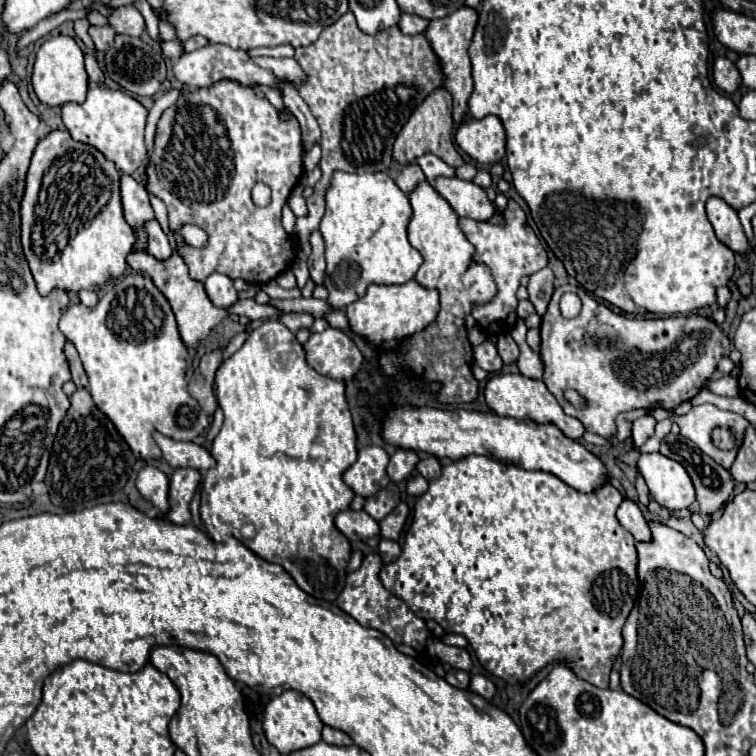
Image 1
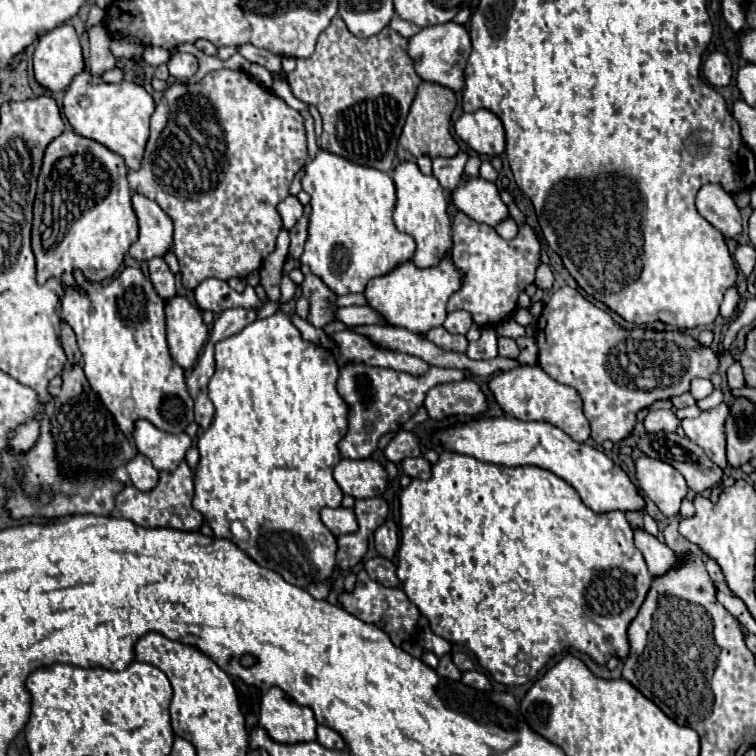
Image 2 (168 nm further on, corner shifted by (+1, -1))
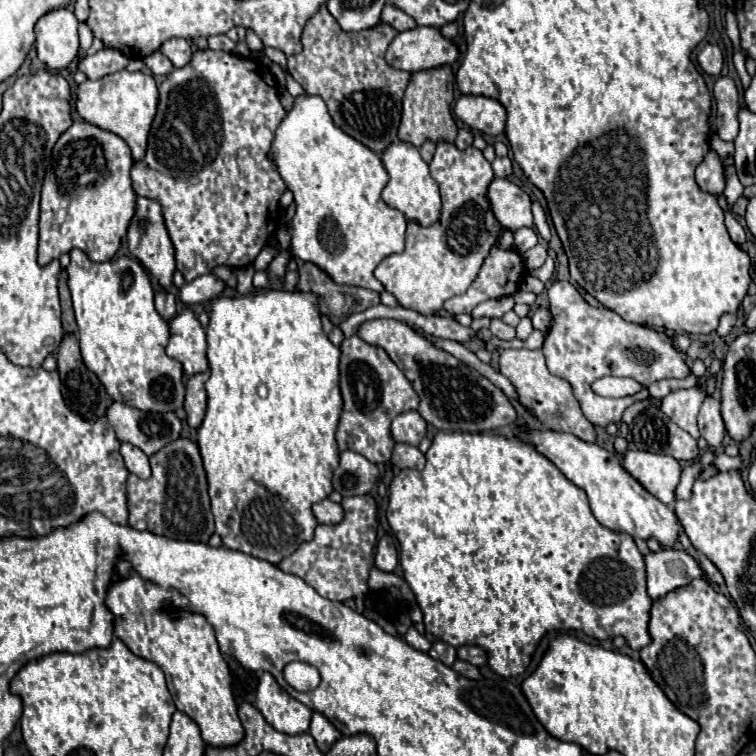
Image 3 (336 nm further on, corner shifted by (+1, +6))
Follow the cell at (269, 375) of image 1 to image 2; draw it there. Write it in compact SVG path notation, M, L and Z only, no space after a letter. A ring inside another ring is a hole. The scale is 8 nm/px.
M276 312L270 318L264 320L256 320L252 324L248 324L242 332L230 336L228 340L222 340L216 344L216 372L210 378L208 384L208 396L216 408L212 426L198 438L198 450L200 450L200 462L194 474L194 508L206 518L206 522L210 524L212 532L216 538L232 538L230 536L230 522L232 520L242 520L244 526L250 532L250 540L248 542L238 542L238 546L260 566L270 568L274 572L278 572L286 582L300 586L300 588L308 588L310 584L318 584L324 580L330 580L336 568L336 536L322 524L320 520L320 510L330 506L330 508L338 508L342 504L342 490L336 484L336 480L332 478L332 470L334 466L340 462L340 450L338 450L338 442L340 438L344 438L346 430L348 430L348 406L342 400L342 396L336 390L336 382L338 382L340 372L336 370L336 362L334 358L320 346L312 344L312 342L304 342L300 338L300 332L294 328L294 324L290 322L290 318L282 312Z

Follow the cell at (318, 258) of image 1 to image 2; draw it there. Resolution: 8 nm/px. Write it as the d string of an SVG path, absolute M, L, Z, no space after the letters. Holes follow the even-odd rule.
M304 266L304 282L302 282L302 294L310 300L310 314L308 314L308 322L316 328L322 328L324 324L334 320L334 298L336 294L316 276L308 270L308 266Z

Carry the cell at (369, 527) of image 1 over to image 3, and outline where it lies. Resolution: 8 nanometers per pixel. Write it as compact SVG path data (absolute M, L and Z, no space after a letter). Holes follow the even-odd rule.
M324 499L324 501L318 501L312 505L312 513L316 517L318 523L340 523L342 517L344 517L344 511L338 503L332 503L330 499Z

